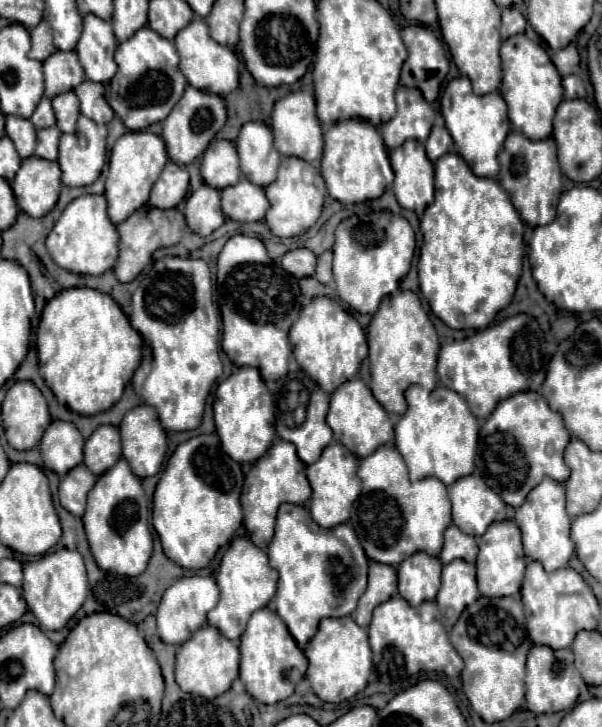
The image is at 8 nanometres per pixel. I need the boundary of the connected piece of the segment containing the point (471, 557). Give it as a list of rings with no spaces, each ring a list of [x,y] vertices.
[[[450,525],[444,533],[444,549],[440,553],[442,563],[450,563],[454,559],[464,559],[474,563],[478,555],[478,545],[472,535],[464,535],[456,525]]]

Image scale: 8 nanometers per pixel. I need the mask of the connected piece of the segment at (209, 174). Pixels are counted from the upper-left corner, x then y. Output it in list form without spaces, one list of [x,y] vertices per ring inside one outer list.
[[[216,139],[210,143],[202,157],[202,179],[216,189],[230,187],[240,181],[238,153],[230,141]]]

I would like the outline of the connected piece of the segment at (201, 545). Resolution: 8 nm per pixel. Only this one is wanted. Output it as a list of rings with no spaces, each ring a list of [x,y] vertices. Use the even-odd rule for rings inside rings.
[[[216,433],[212,435],[196,435],[176,447],[172,457],[166,463],[164,475],[154,493],[154,513],[152,525],[162,541],[164,553],[184,569],[204,569],[210,565],[220,547],[230,543],[234,531],[242,525],[240,511],[240,493],[242,493],[244,473],[242,467],[232,461],[220,447],[220,439]]]

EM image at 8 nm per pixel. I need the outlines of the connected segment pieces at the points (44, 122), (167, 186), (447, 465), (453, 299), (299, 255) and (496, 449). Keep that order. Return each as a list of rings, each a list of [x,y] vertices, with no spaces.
[[[42,97],[42,101],[38,103],[34,115],[30,117],[30,121],[34,123],[36,129],[46,129],[46,127],[56,125],[56,117],[54,117],[54,111],[52,111],[52,105],[50,105],[50,99]]]
[[[168,163],[154,183],[150,193],[150,205],[158,209],[172,209],[176,207],[188,193],[188,171],[176,163]]]
[[[412,385],[406,389],[406,401],[408,401],[408,409],[396,425],[396,449],[400,451],[400,455],[408,467],[410,479],[418,481],[428,475],[434,475],[444,485],[450,485],[456,479],[470,475],[474,471],[474,457],[478,453],[479,425],[476,417],[470,413],[466,399],[446,387],[436,387],[434,391],[428,393],[426,389]]]
[[[448,153],[436,161],[436,197],[426,209],[420,231],[424,235],[422,253],[418,261],[420,291],[432,307],[432,313],[440,317],[450,329],[474,329],[480,331],[504,309],[516,291],[516,283],[522,275],[524,259],[524,221],[512,207],[504,187],[496,179],[482,179],[472,175],[470,167],[458,153]]]
[[[294,249],[282,257],[282,267],[294,277],[312,277],[316,269],[316,255],[310,249]]]
[[[522,391],[498,403],[496,411],[484,421],[480,429],[480,457],[486,469],[484,481],[508,503],[520,507],[532,487],[544,477],[564,483],[570,475],[564,463],[564,447],[570,433],[564,427],[560,413],[552,411],[546,399],[536,391]]]

